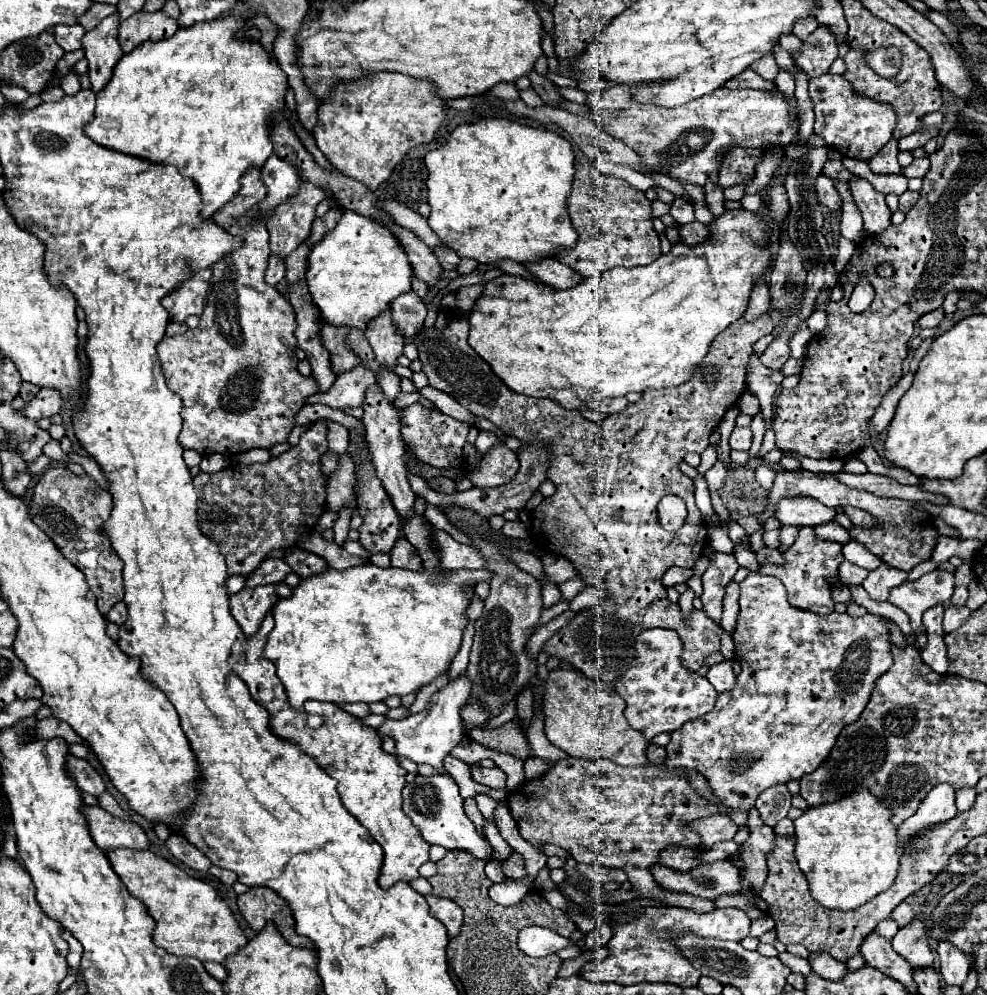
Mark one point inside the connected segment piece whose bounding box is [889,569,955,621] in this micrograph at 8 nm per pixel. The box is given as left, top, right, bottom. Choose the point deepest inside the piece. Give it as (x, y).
(913, 597)

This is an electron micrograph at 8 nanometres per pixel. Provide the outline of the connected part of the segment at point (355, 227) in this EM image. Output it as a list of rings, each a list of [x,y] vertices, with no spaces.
[[[345,211],[339,223],[323,235],[309,253],[307,287],[321,319],[335,327],[357,327],[365,331],[367,321],[381,315],[391,299],[411,291],[413,269],[393,233],[367,219]]]

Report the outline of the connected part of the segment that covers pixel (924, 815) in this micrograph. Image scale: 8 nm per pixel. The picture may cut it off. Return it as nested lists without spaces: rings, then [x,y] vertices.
[[[939,783],[929,791],[929,795],[921,801],[917,813],[909,817],[899,827],[899,849],[903,851],[905,843],[919,833],[921,829],[927,829],[937,823],[949,821],[957,813],[955,809],[955,789],[949,787],[949,783]]]

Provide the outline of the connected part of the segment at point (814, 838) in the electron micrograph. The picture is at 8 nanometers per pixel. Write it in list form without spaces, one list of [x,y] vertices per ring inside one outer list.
[[[867,787],[851,791],[851,795],[845,795],[837,803],[809,807],[799,819],[795,819],[795,837],[797,863],[809,881],[813,899],[817,899],[825,907],[841,911],[855,909],[873,899],[875,895],[883,893],[885,889],[889,889],[895,881],[895,873],[899,867],[897,827],[891,825],[891,809],[885,809],[881,805],[881,799],[871,795]]]

